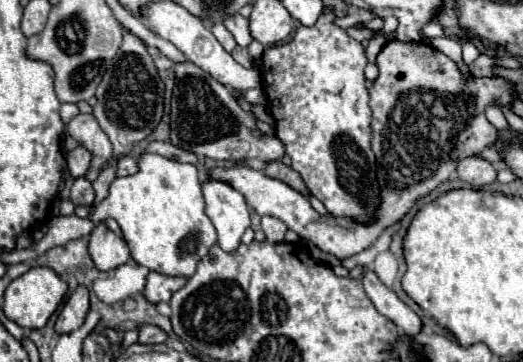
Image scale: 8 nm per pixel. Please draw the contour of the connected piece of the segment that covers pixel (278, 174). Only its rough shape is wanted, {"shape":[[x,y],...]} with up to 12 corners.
{"shape":[[270,162],[264,174],[288,184],[306,198],[310,192],[296,170]]}

